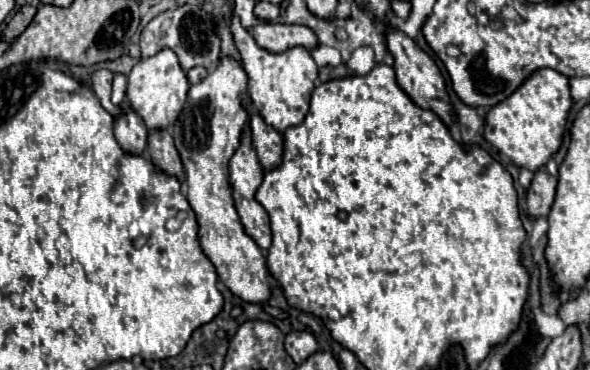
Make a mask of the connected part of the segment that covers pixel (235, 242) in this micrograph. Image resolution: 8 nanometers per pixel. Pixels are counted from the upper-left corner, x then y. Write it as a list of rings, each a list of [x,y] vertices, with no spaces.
[[[232,58],[220,60],[220,64],[208,72],[202,82],[190,86],[184,110],[170,128],[170,134],[184,164],[186,196],[198,218],[198,238],[204,254],[210,258],[218,278],[230,288],[232,294],[240,296],[244,302],[258,304],[270,298],[270,274],[262,250],[244,232],[228,180],[228,160],[240,146],[242,128],[248,118],[240,104],[240,100],[246,98],[246,90],[248,76],[244,68]]]

